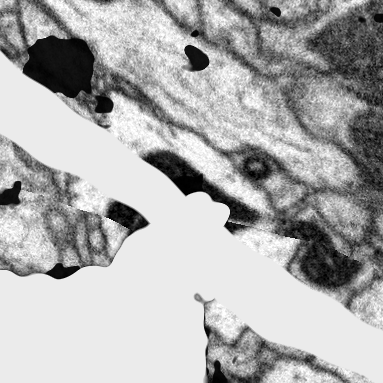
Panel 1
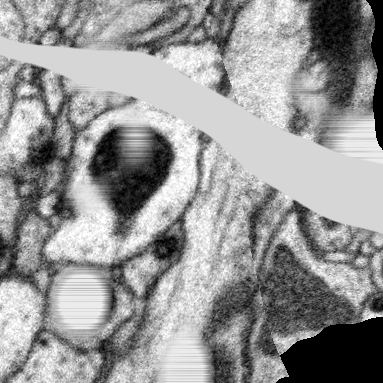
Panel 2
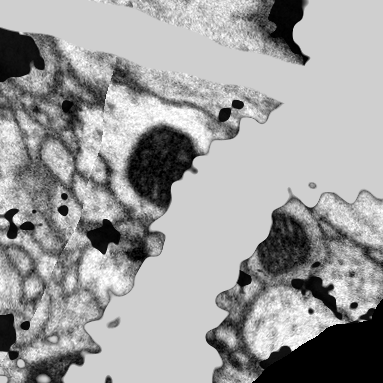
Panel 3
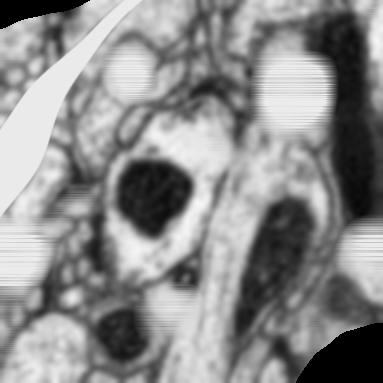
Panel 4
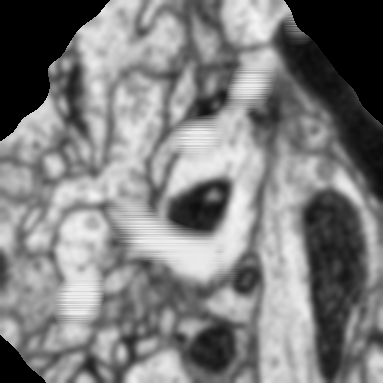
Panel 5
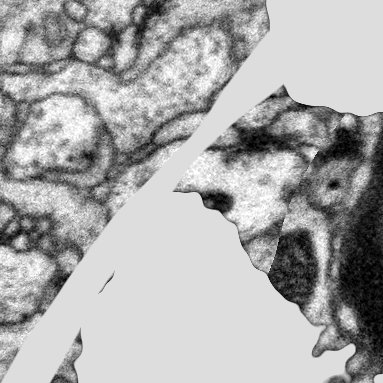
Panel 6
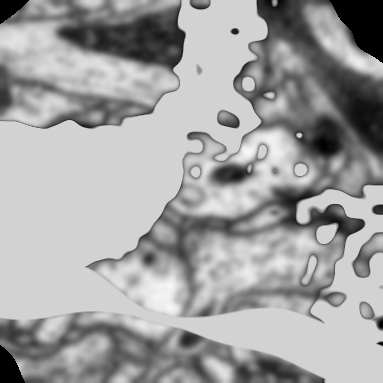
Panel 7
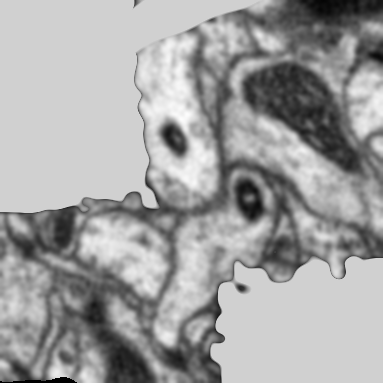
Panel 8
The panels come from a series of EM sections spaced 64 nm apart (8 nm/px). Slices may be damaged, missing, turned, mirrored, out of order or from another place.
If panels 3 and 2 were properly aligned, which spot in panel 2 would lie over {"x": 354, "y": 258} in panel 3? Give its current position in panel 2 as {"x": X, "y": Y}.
{"x": 86, "y": 372}

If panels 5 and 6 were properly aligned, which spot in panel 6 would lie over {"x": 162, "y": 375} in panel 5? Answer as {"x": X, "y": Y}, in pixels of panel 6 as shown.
{"x": 17, "y": 274}

